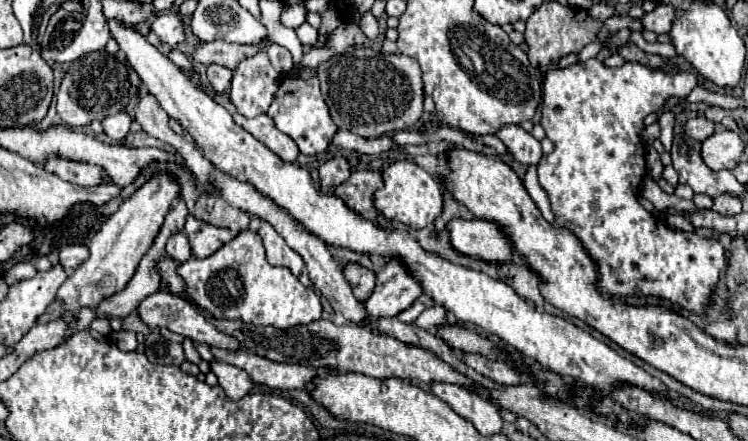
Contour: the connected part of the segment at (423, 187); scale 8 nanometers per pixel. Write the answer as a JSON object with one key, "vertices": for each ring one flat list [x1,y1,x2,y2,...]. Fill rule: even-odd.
{"vertices":[[395,161,383,171,385,187,375,193,375,207,379,213,383,213,391,221,399,221,407,227,421,229,435,221,435,217,443,209,443,197,441,197,441,183,433,179,425,169,421,169,413,161]]}

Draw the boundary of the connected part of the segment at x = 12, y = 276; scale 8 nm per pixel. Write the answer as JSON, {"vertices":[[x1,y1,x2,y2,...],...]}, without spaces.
{"vertices":[[15,263,15,265,5,273,5,281,7,281,7,285,13,285,13,283,17,283,17,281,21,281,21,279,33,277,35,273,37,273,37,269,35,269,33,263]]}

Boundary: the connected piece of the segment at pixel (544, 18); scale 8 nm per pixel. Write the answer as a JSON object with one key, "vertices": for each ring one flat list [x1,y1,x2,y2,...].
{"vertices":[[547,1,543,3,529,19,525,29,525,43,529,45,529,61,533,67,549,69,551,65,557,65,561,57,569,53,579,53,589,41,595,41,603,27,603,21,595,19,587,9,575,9,571,5,561,5,559,1]]}

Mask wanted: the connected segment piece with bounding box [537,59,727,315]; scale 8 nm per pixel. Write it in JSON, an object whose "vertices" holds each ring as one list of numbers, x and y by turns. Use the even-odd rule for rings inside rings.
{"vertices":[[589,59,585,63,569,65,567,69,549,69,543,83,541,127,555,149,551,155,541,157,537,173,539,183,551,201,555,223,569,229,593,259,599,277,597,289,603,295,655,295,689,313,705,315,705,309,711,305,711,293,717,289,719,277,727,267,723,245,715,239,699,237,697,233,671,229,655,213,649,213,639,205,639,183,645,177,645,147,639,137,645,127,643,119,649,113,659,111,667,99,687,97,695,85,697,77,693,73,671,77,665,71,653,71,641,63,605,67,597,59]]}

